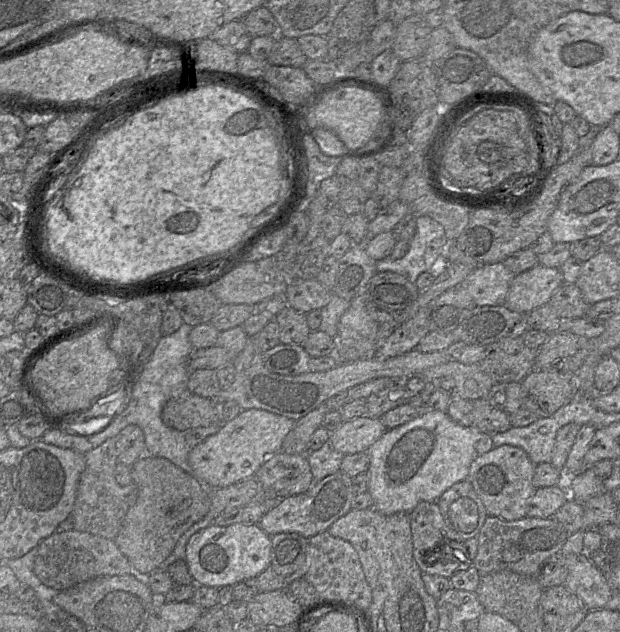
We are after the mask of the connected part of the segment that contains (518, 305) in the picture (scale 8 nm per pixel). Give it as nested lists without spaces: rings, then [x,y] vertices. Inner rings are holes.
[[[538,263],[514,277],[503,305],[514,312],[529,314],[549,304],[553,294],[563,284],[559,268],[550,268]]]

